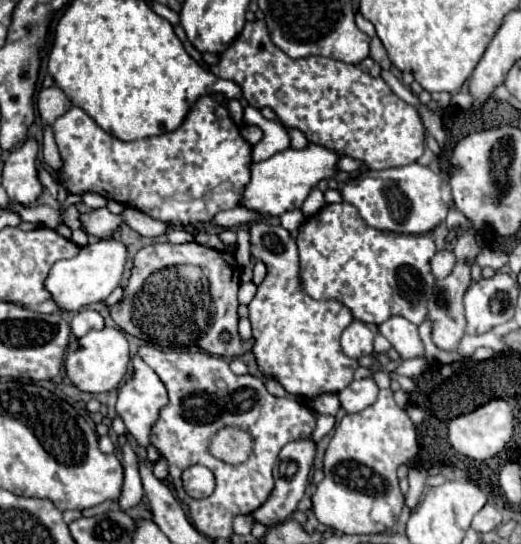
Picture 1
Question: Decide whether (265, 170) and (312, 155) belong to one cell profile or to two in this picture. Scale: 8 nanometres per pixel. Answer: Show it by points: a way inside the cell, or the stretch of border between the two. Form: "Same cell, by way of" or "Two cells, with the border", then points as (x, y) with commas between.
Same cell, by way of (288, 164)

